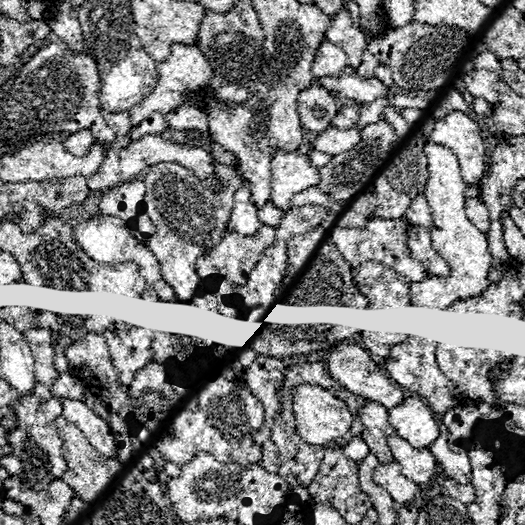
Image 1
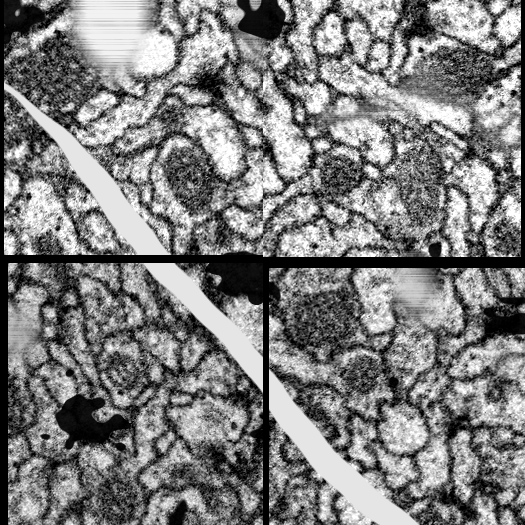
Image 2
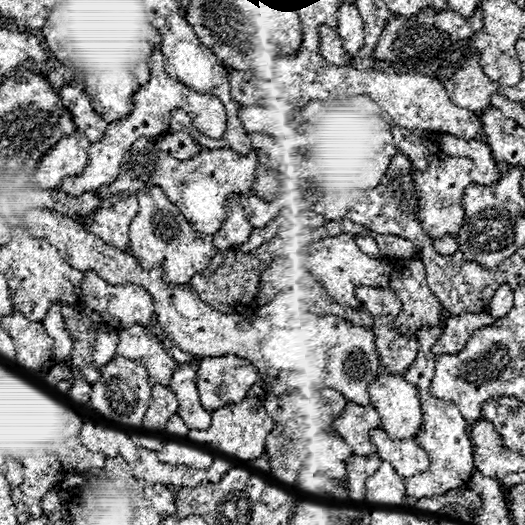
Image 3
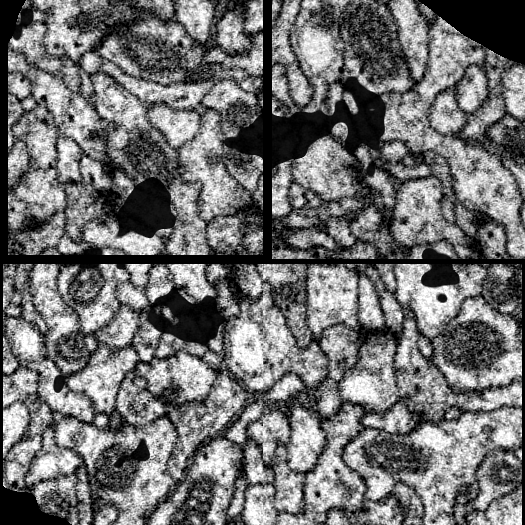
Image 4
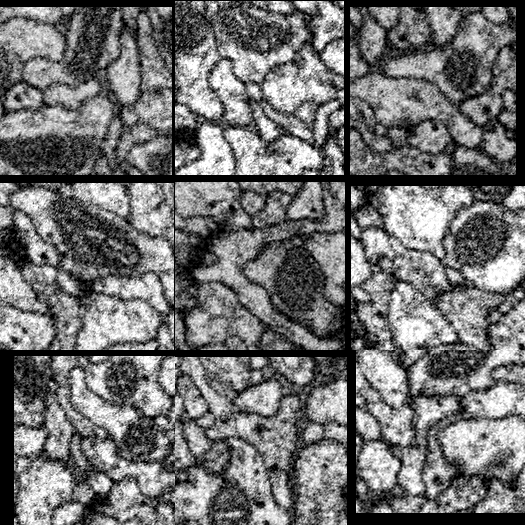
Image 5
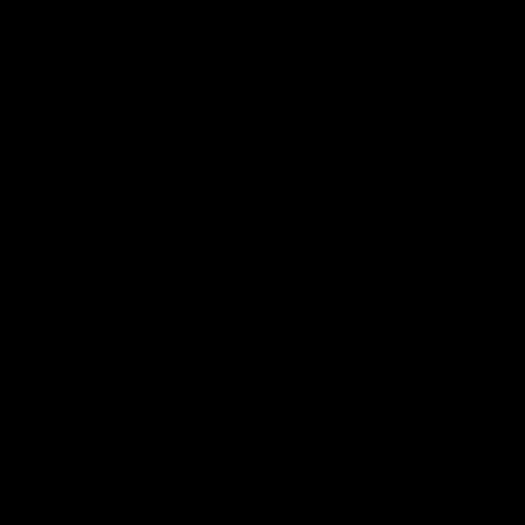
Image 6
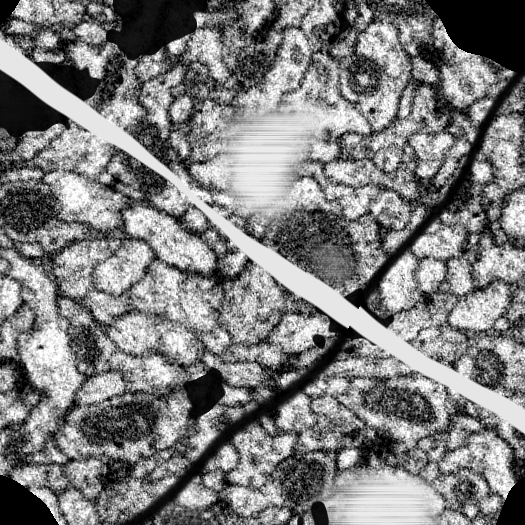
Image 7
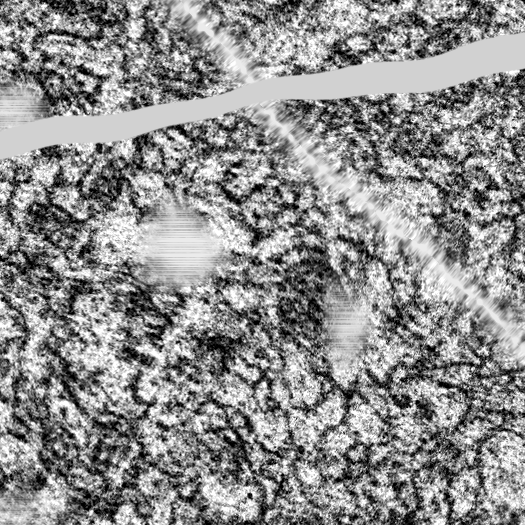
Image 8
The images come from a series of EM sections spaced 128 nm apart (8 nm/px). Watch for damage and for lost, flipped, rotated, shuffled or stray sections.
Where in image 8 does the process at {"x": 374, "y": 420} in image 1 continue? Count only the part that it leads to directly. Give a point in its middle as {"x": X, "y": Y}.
{"x": 306, "y": 426}

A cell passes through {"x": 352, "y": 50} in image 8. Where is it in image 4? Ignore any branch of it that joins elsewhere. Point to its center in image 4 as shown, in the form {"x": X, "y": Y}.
{"x": 445, "y": 117}

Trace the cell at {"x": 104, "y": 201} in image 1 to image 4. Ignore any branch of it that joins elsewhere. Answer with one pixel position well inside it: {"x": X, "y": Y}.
{"x": 180, "y": 127}

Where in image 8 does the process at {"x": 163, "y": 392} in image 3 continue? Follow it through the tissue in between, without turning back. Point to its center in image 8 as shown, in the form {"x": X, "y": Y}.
{"x": 173, "y": 449}

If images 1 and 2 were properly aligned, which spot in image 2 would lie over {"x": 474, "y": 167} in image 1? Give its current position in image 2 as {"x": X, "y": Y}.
{"x": 487, "y": 206}

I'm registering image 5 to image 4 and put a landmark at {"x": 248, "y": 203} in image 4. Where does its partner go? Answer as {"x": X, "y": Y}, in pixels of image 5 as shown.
{"x": 213, "y": 235}

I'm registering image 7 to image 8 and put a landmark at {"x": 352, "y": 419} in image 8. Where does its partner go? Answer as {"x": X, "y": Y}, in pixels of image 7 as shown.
{"x": 416, "y": 254}

